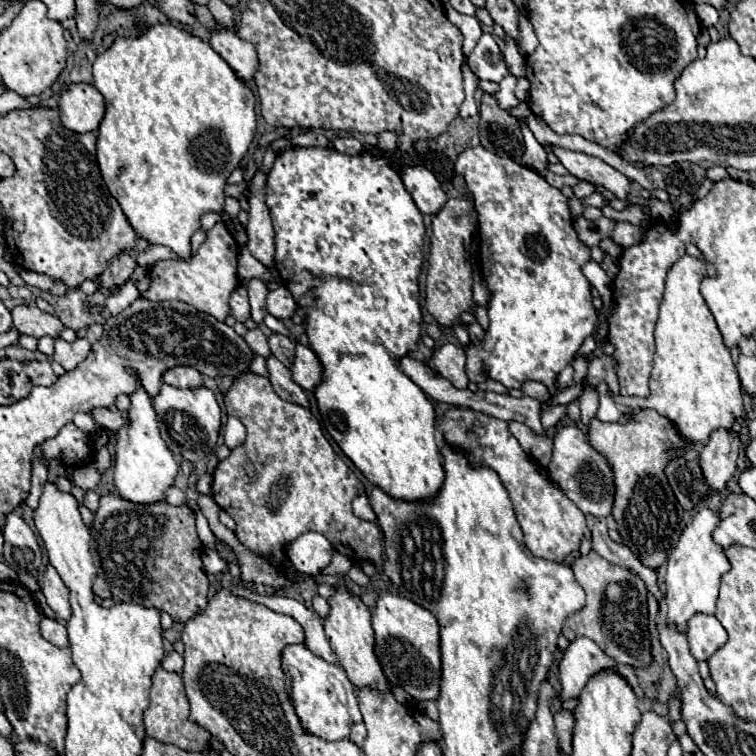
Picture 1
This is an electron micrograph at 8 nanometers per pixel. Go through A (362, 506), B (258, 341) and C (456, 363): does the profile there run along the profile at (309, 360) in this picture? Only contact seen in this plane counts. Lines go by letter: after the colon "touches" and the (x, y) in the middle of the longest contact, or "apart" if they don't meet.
A: apart
B: apart
C: apart

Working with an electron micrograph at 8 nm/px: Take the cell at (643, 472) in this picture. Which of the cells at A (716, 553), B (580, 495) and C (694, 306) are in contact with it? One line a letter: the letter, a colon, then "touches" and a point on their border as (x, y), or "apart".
A: touches (676, 542)
B: touches (607, 466)
C: touches (672, 423)

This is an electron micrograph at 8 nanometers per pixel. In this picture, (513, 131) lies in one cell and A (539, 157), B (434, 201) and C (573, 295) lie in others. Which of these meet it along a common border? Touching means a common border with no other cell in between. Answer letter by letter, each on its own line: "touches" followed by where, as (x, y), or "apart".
A: touches (522, 139)
B: apart
C: touches (499, 155)

